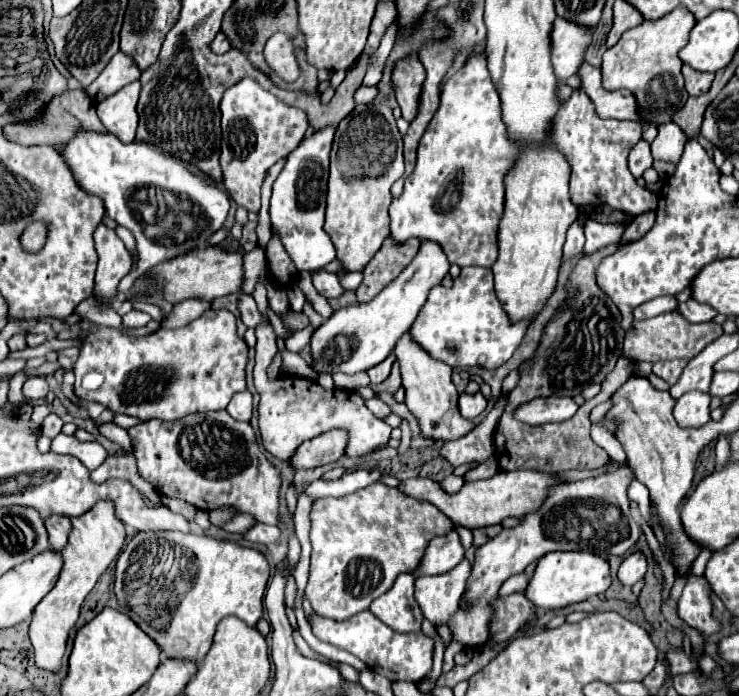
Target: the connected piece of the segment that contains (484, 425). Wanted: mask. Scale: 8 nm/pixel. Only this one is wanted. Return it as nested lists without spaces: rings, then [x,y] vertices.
[[[508,392],[502,394],[492,410],[484,416],[484,420],[480,420],[476,424],[476,428],[472,432],[468,432],[466,436],[444,444],[442,448],[442,458],[446,458],[454,468],[466,462],[484,462],[492,452],[494,452],[494,430],[498,426],[500,416],[504,414],[504,408],[508,404]]]

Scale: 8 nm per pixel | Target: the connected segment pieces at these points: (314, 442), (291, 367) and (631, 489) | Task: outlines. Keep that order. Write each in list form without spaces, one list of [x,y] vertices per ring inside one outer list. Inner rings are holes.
[[[326,432],[324,436],[316,436],[302,444],[294,456],[288,460],[288,464],[294,470],[310,470],[316,466],[324,466],[330,462],[336,462],[344,454],[346,436],[344,432]]]
[[[277,337],[277,346],[282,354],[282,364],[290,374],[308,379],[317,378],[315,372],[310,370],[306,361],[298,353],[292,353],[286,350],[284,340],[280,337]]]
[[[634,478],[634,480],[630,480],[630,486],[628,486],[628,498],[638,502],[638,508],[642,512],[644,520],[650,524],[650,518],[648,518],[648,488]]]

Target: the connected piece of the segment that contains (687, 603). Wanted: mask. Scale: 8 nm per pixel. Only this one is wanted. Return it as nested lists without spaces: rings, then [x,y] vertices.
[[[690,574],[678,600],[678,616],[700,634],[714,634],[720,630],[720,622],[712,618],[712,608],[712,588],[708,580]]]

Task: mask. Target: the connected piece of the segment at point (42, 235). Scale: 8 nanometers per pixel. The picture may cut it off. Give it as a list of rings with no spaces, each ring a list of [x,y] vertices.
[[[30,222],[28,228],[20,236],[20,244],[26,252],[38,252],[46,244],[48,238],[48,226],[44,222]]]

